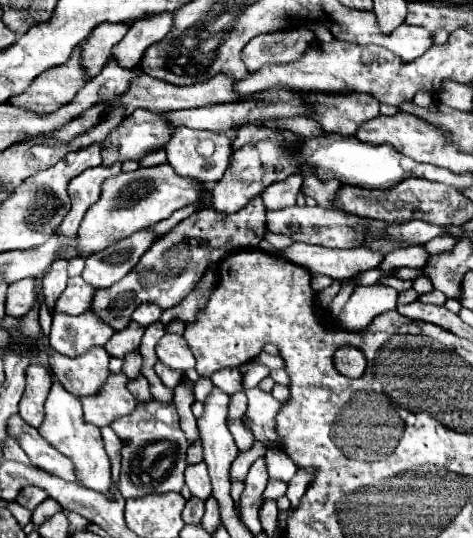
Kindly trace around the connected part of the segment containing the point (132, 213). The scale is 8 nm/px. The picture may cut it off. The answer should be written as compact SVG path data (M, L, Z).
M168 163L150 167L150 169L140 167L132 173L120 173L104 183L98 203L94 203L82 219L82 225L78 231L80 255L88 257L96 251L110 247L118 239L124 239L136 231L148 229L160 219L166 219L158 215L158 201L186 201L188 205L188 201L198 201L198 199L200 199L200 185L194 183L192 179L176 175Z

